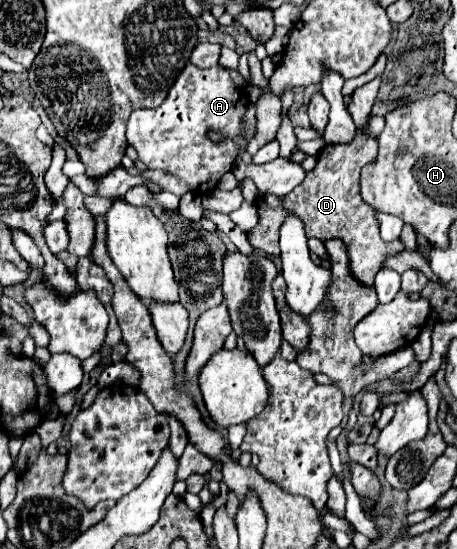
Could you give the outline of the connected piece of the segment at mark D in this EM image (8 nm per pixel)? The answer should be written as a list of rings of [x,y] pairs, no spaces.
[[[356,134],[352,142],[348,144],[326,144],[320,154],[316,168],[306,174],[304,182],[296,186],[290,194],[286,196],[258,196],[256,206],[260,210],[260,222],[254,230],[248,232],[250,244],[264,252],[266,256],[278,256],[278,228],[286,216],[286,212],[296,214],[302,218],[306,226],[306,236],[316,236],[320,240],[328,238],[342,238],[348,246],[350,254],[350,264],[352,264],[352,274],[372,286],[376,272],[382,268],[382,260],[388,254],[400,252],[404,246],[402,242],[384,242],[378,232],[378,220],[374,214],[374,208],[368,208],[360,196],[360,170],[364,164],[372,162],[378,152],[378,142],[376,138]]]

